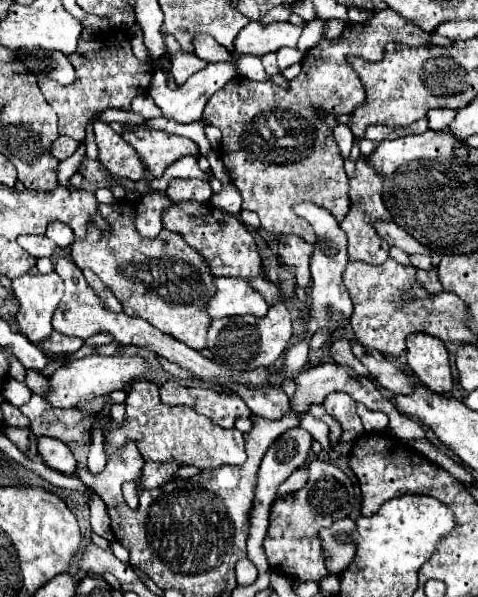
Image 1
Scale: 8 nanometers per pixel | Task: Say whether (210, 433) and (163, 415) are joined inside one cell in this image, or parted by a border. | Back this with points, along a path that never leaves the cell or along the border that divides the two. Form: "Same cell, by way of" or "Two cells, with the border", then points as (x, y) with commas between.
Same cell, by way of (168, 425)

